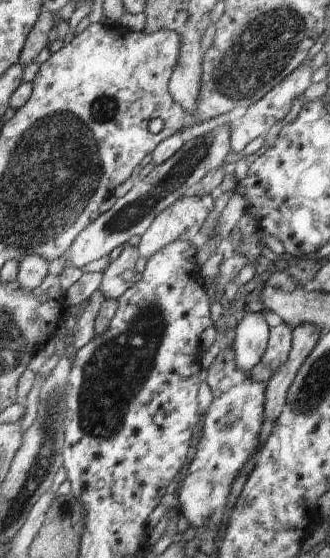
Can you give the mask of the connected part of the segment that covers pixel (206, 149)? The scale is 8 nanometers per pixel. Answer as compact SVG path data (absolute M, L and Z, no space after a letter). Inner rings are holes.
M228 124L186 141L177 153L162 164L156 165L141 181L135 181L125 196L117 198L111 209L99 214L97 219L81 231L69 250L73 267L82 269L85 264L108 256L115 247L127 244L133 235L142 236L161 211L187 195L189 189L193 188L208 171L223 165L225 159L230 159L231 156Z

